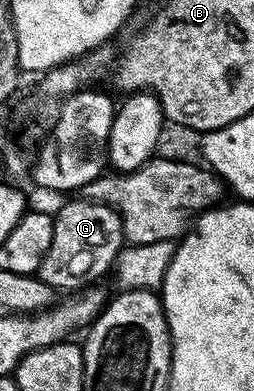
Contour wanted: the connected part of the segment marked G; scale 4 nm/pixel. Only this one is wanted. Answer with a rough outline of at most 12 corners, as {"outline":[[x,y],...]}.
{"outline":[[66,200],[36,275],[68,294],[100,281],[126,239],[110,204]]}

